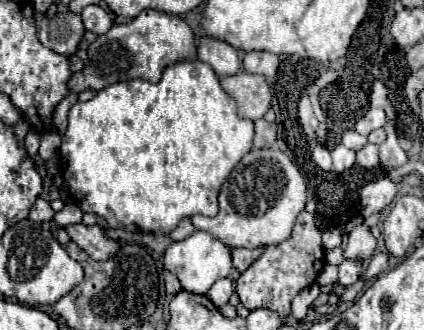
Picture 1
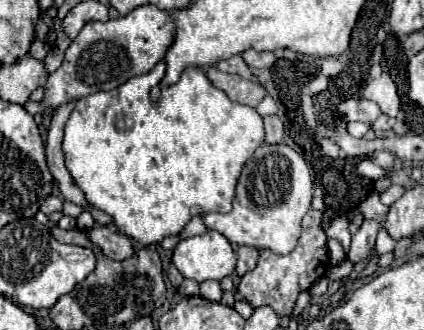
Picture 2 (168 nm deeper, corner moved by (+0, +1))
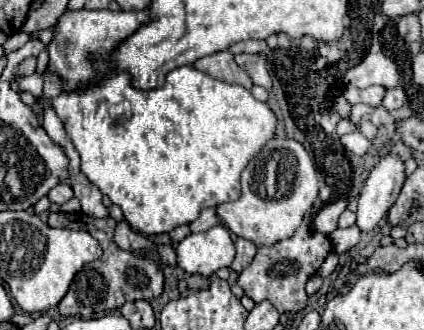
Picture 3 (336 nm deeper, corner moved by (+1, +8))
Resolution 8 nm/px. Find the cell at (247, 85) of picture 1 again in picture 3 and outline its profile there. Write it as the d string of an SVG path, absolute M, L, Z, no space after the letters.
M229 50L205 56L205 58L197 60L193 66L197 70L201 70L201 72L207 72L209 76L213 76L217 80L227 82L227 84L239 84L239 86L243 86L247 90L253 88L253 82L249 78L249 74L233 62Z

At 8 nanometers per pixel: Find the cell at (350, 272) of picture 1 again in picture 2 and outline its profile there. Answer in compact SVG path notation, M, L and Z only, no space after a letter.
M364 219L364 223L358 227L358 231L352 237L352 245L350 245L350 253L348 253L348 259L352 263L364 263L368 259L380 227L382 227L380 221Z

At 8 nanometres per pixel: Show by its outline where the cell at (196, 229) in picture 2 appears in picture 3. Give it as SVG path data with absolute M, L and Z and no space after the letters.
M205 208L205 210L199 214L199 218L189 224L189 228L191 228L191 232L203 232L203 230L215 226L217 222L219 222L219 220L217 220L217 216L215 216L215 208Z

